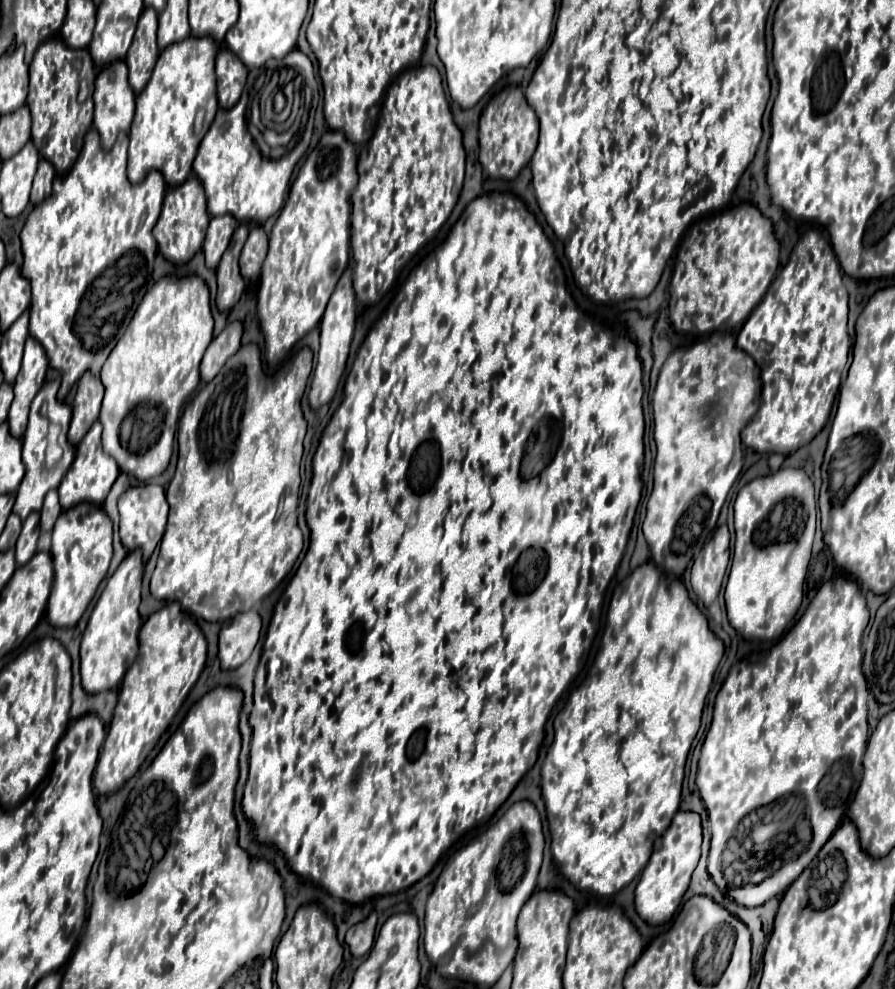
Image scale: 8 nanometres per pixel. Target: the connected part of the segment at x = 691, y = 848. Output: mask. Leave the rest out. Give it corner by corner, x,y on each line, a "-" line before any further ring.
677,812
671,826
655,842
653,854
651,854
647,866
643,868
637,890
635,890
635,910
645,922
663,924
663,922
671,920
671,916
675,914
675,910
689,886
691,874
697,866
702,840
702,823
699,814

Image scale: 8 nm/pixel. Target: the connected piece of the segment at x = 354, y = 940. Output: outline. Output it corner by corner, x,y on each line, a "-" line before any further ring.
371,910
365,920
361,920
359,924
355,924
347,930
345,942
349,944
351,954
355,958
359,958
371,950
373,938
375,938
375,924
377,924
377,914
375,914
375,910

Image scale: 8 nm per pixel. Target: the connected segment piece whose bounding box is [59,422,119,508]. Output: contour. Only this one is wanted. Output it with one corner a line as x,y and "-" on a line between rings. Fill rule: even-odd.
95,422
89,432
83,436
83,440
77,444
77,456
75,462
71,464
69,472
59,484
59,500
63,508
71,508
79,502
93,502
93,504
103,504
115,478
119,476
119,466
117,462
101,450
101,422

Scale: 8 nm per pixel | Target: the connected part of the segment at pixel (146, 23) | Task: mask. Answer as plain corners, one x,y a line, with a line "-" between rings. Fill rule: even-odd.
145,8
137,22
133,44
125,56
125,62
129,66
129,84
137,94
145,88
145,82
149,80
149,74
153,72
153,66
159,56
155,34
157,12
153,8

